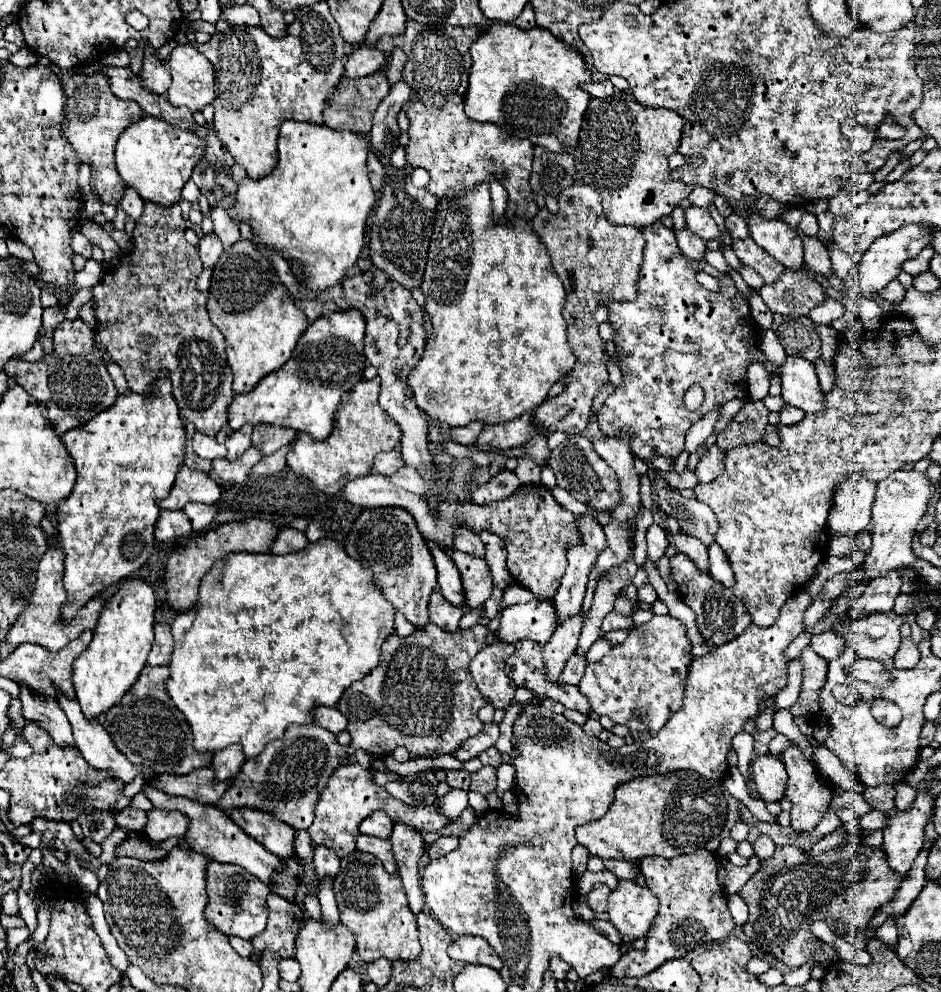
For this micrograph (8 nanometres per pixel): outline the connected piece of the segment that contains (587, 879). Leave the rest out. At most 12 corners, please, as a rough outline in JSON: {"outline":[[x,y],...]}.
{"outline":[[588,870],[578,880],[580,896],[586,896],[594,884],[608,884],[614,890],[618,878]]}

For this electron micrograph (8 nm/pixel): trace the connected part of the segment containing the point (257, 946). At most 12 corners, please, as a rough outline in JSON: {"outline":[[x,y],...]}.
{"outline":[[268,896],[268,924],[254,950],[294,956],[302,928],[300,906]]}

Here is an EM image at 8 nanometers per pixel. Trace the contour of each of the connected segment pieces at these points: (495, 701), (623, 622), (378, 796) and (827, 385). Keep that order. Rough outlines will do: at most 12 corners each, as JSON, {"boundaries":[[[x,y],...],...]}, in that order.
{"boundaries":[[[510,644],[484,646],[470,672],[494,708],[508,706],[514,682],[504,672]],[[616,612],[602,620],[602,632],[632,628],[632,618]],[[360,764],[340,766],[310,826],[314,844],[354,852],[358,824],[384,810],[422,832],[450,824],[438,806],[414,808],[372,782]],[[818,358],[818,380],[822,390],[832,390],[836,380],[834,368]]]}

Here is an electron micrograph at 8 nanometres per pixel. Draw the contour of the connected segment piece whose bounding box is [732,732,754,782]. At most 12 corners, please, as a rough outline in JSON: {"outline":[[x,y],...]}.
{"outline":[[736,734],[732,748],[738,754],[738,770],[748,782],[752,734]]}

